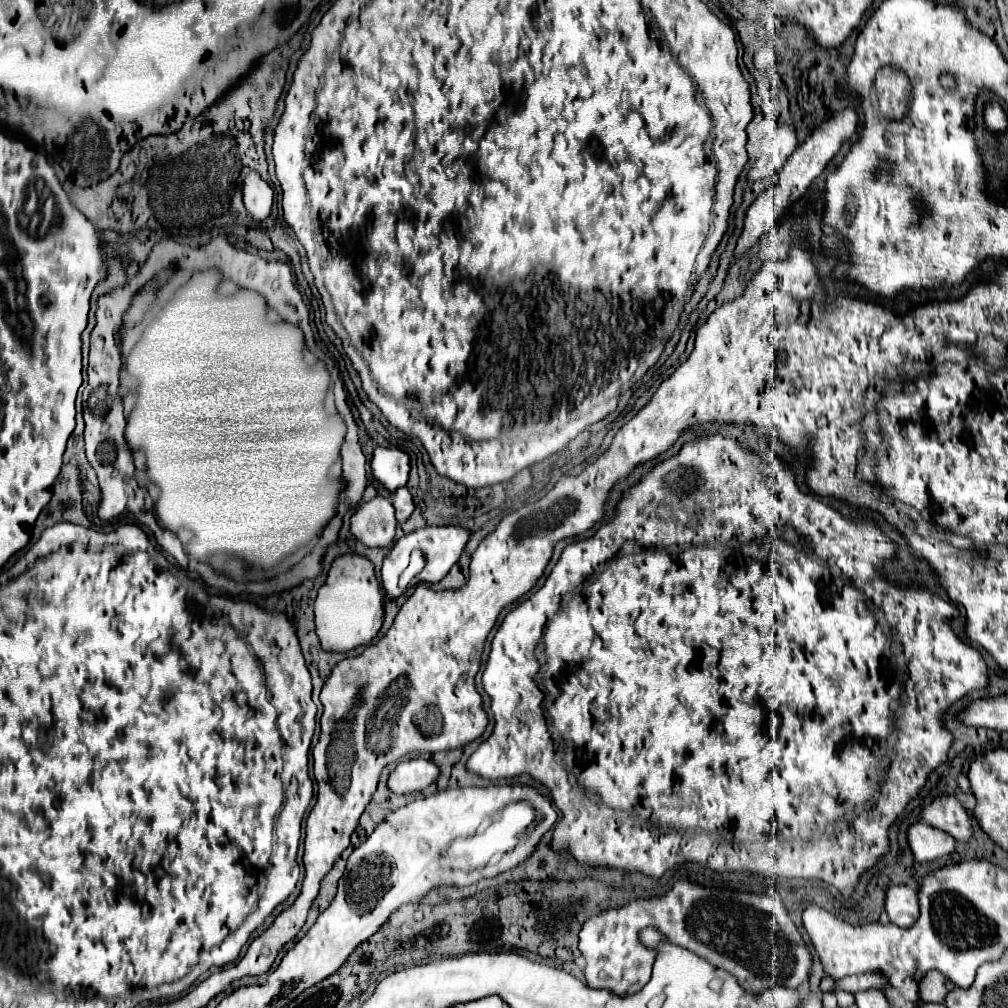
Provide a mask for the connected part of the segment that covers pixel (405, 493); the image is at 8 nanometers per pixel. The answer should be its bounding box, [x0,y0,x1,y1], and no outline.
[394,487,414,523]

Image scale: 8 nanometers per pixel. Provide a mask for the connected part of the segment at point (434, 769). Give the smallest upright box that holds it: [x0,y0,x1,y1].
[388,757,440,795]

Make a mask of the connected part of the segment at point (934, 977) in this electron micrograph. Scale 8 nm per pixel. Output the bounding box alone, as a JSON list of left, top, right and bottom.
[920,971,954,1003]

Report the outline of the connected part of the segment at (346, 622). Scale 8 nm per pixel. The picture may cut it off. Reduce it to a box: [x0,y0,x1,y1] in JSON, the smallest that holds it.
[314,555,384,653]

